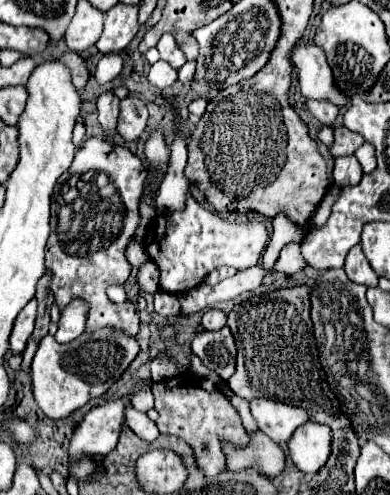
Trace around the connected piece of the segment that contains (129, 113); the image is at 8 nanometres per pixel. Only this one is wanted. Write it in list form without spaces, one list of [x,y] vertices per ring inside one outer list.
[[[129,95],[121,101],[117,131],[125,141],[135,141],[147,127],[147,119],[149,119],[147,105],[139,97]]]

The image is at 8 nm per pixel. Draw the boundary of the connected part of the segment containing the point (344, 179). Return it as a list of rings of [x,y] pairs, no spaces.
[[[351,155],[351,157],[337,157],[335,159],[335,169],[333,169],[333,179],[337,185],[357,185],[363,177],[361,163]]]

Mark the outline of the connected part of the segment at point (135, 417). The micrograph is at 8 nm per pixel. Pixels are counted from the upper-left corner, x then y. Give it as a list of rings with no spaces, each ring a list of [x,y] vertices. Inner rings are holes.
[[[133,405],[125,407],[125,421],[127,425],[145,441],[153,443],[159,437],[159,429],[155,427],[155,423],[141,411],[137,411]]]

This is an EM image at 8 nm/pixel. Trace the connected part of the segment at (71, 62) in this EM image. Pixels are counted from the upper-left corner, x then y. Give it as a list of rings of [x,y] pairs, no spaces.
[[[67,51],[67,53],[63,53],[63,55],[59,57],[59,61],[61,61],[65,67],[71,69],[71,77],[73,77],[75,89],[83,89],[83,85],[85,85],[87,79],[89,79],[89,71],[87,71],[87,67],[85,67],[83,57],[77,55],[77,53],[73,53],[73,51]]]

